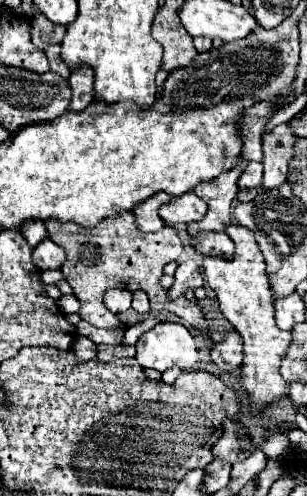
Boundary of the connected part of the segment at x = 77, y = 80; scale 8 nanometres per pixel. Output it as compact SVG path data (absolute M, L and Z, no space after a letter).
M78 68L78 72L70 72L68 82L72 88L70 110L80 112L94 100L94 72L90 68Z

